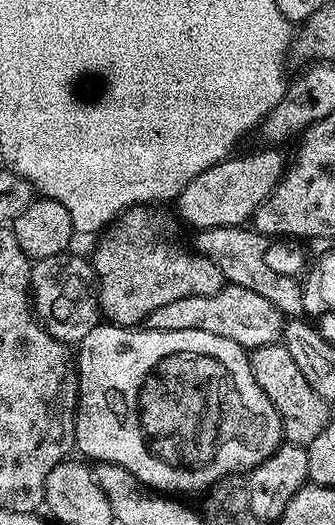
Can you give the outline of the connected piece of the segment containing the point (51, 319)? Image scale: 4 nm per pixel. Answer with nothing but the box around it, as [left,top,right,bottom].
[30,251,100,345]

